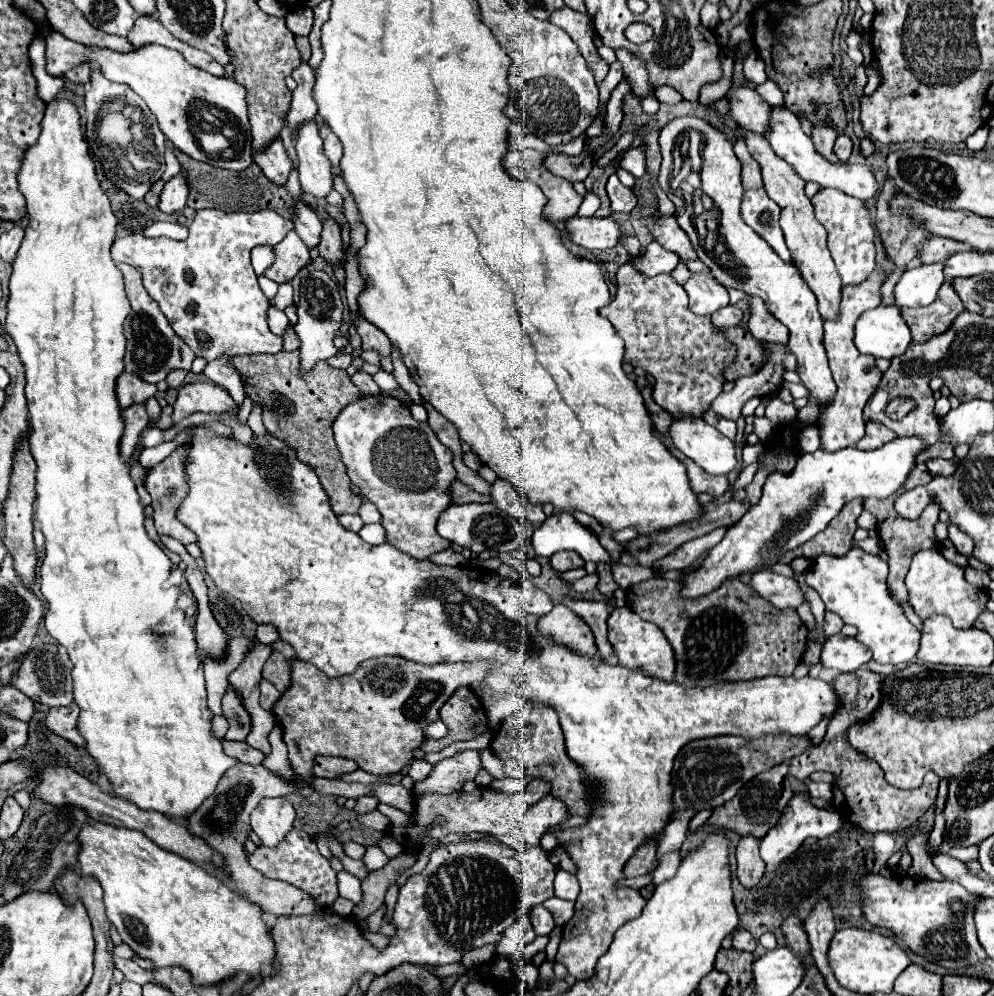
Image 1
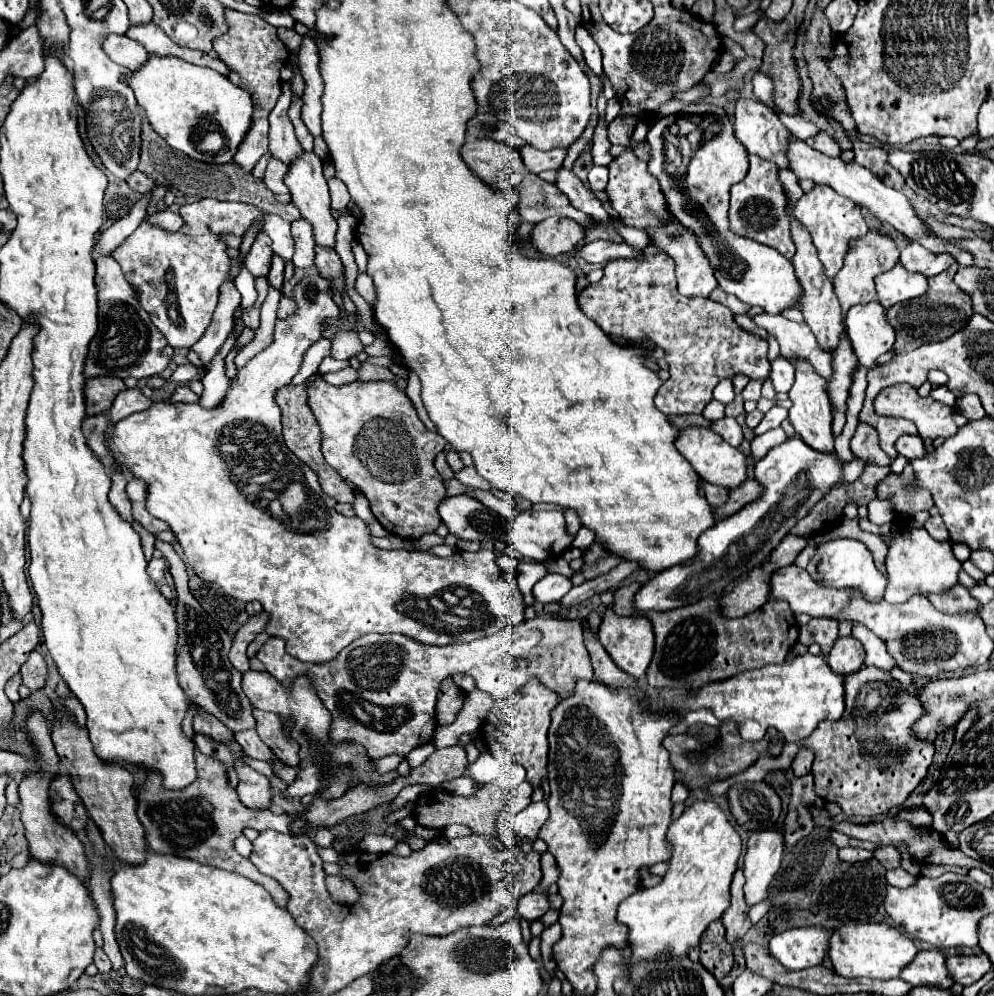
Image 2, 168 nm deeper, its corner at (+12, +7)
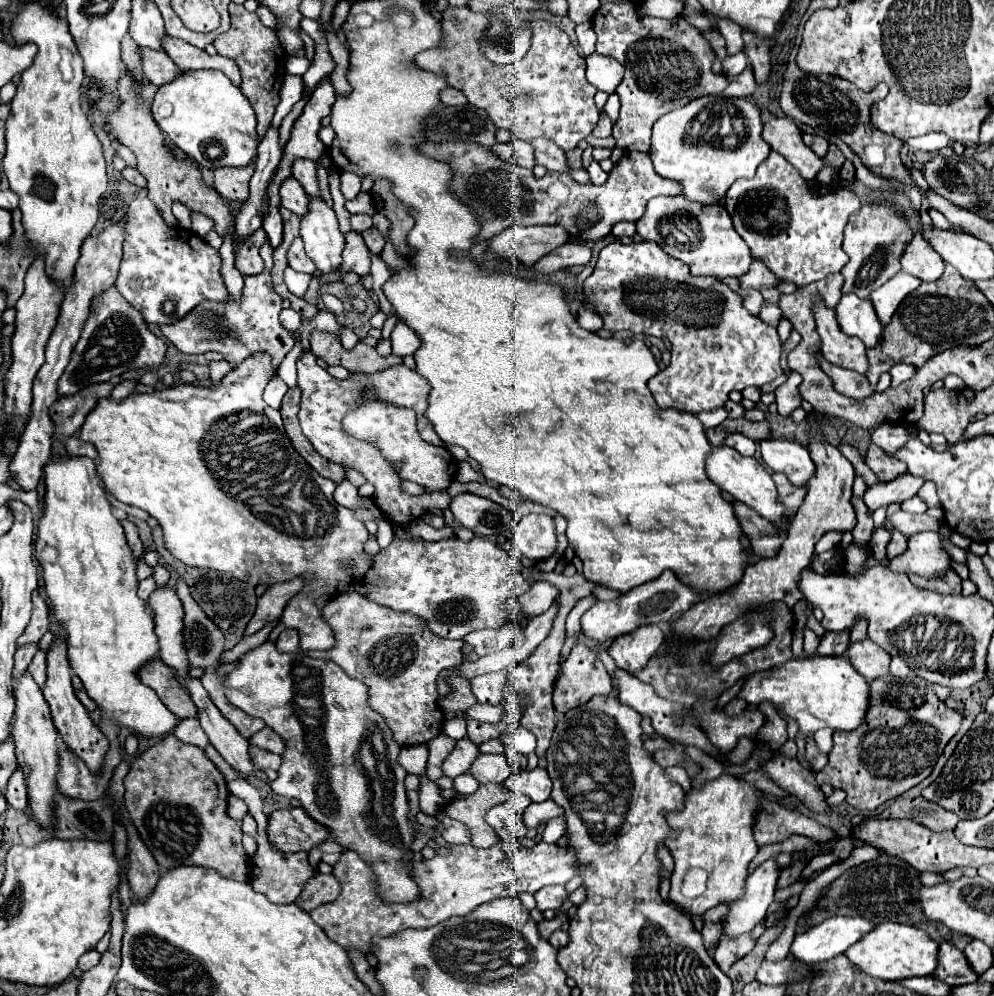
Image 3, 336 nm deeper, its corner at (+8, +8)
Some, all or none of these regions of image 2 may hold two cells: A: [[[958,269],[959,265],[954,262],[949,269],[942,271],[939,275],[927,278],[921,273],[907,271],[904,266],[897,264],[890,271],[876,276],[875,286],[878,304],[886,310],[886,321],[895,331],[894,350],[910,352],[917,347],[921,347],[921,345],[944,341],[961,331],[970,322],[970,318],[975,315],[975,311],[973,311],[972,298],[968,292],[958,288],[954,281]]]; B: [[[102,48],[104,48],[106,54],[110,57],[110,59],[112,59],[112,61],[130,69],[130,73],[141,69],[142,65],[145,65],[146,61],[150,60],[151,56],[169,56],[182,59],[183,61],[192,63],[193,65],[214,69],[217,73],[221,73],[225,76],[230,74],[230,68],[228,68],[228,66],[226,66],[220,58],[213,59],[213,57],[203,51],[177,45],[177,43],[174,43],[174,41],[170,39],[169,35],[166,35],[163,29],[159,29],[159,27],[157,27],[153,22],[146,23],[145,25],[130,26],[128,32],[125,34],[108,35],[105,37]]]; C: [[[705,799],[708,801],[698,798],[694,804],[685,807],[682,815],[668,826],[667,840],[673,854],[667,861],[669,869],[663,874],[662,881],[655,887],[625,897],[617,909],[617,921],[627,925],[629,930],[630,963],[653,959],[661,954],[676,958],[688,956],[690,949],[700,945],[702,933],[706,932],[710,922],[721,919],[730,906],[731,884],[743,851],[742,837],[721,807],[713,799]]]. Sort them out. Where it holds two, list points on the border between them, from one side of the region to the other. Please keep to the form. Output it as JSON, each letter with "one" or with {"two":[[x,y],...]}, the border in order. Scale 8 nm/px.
{"A":{"two":[[927,278],[928,286],[923,293],[897,302],[886,310]]},"B":{"two":[[124,34],[136,40],[151,55]]},"C":"one"}

